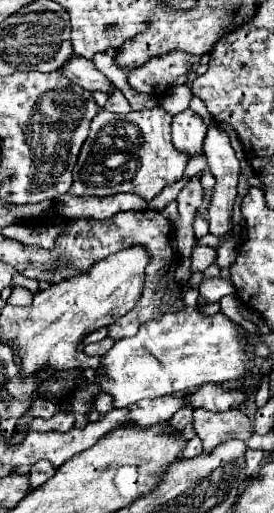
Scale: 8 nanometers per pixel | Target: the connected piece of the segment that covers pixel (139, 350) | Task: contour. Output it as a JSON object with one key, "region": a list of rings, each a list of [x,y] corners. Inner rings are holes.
{"region":[[[185,286],[185,309],[177,313],[167,313],[161,319],[147,321],[139,327],[139,333],[129,339],[119,339],[115,345],[101,357],[101,365],[97,369],[95,381],[87,381],[81,389],[75,385],[73,395],[69,395],[63,405],[53,401],[45,401],[37,397],[23,419],[29,423],[35,417],[49,419],[59,411],[69,411],[75,415],[75,425],[89,423],[87,413],[95,409],[95,397],[99,393],[107,393],[113,397],[113,407],[123,409],[147,397],[161,397],[171,393],[185,393],[205,383],[225,383],[237,381],[245,375],[247,367],[251,365],[251,353],[247,351],[247,341],[239,335],[239,325],[227,319],[223,313],[217,315],[203,315],[197,313],[198,289]],[[149,353],[155,359],[149,359]]]}

